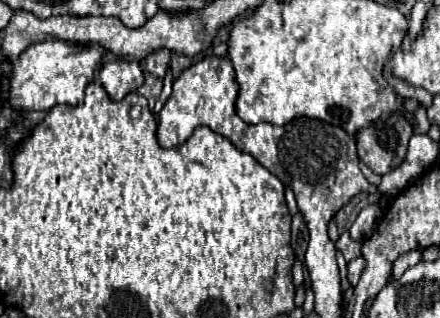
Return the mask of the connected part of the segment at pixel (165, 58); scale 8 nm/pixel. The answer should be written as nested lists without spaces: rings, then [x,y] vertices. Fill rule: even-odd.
[[[158,50],[146,58],[146,70],[156,78],[164,78],[168,64],[170,64],[170,52],[168,50]]]

